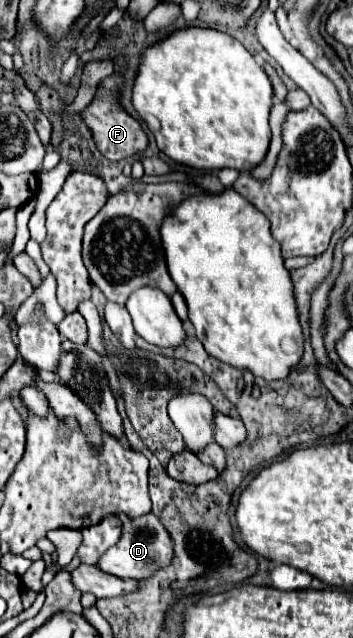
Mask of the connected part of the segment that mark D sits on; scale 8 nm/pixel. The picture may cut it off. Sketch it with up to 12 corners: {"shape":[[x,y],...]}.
{"shape":[[118,513],[122,535],[96,567],[140,581],[172,553],[158,517]]}

